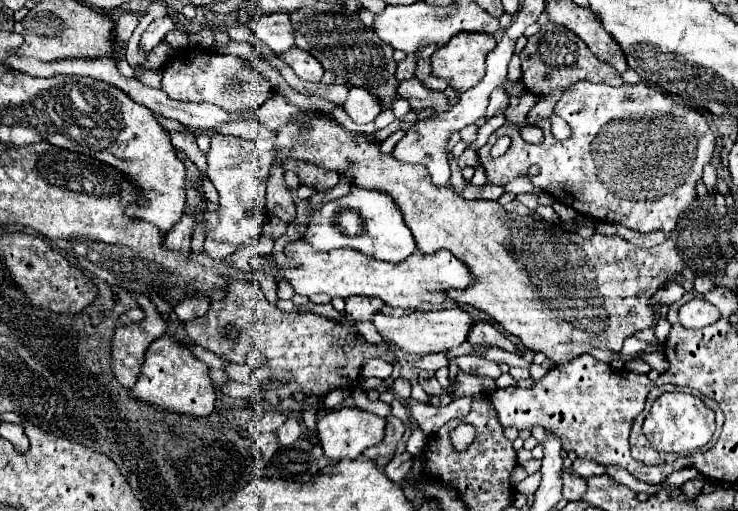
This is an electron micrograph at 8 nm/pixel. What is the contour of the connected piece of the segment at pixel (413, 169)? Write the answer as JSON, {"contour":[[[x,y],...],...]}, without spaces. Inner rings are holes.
{"contour":[[[310,116],[308,122],[310,122],[310,130],[308,130],[308,132],[302,132],[300,128],[296,128],[296,124],[288,124],[288,126],[280,128],[280,130],[276,132],[276,136],[280,138],[280,144],[294,144],[294,156],[288,156],[288,158],[308,160],[308,162],[320,164],[322,168],[336,170],[336,172],[344,174],[344,176],[346,176],[354,186],[358,186],[358,188],[380,190],[380,192],[390,194],[390,196],[396,200],[398,208],[402,210],[402,216],[404,216],[408,228],[410,228],[412,234],[414,234],[414,240],[416,240],[418,250],[422,250],[424,254],[432,254],[432,252],[436,252],[436,250],[446,248],[446,250],[454,252],[456,258],[464,260],[464,264],[468,264],[468,268],[472,270],[472,274],[474,274],[474,278],[476,278],[474,286],[470,286],[470,288],[466,288],[466,290],[452,290],[452,292],[448,292],[448,298],[452,298],[452,300],[458,302],[458,304],[470,304],[470,306],[474,306],[474,308],[486,312],[486,314],[488,314],[496,324],[500,324],[508,334],[516,336],[516,338],[522,342],[522,346],[526,346],[526,348],[530,348],[530,350],[534,350],[534,352],[546,354],[546,358],[550,358],[556,366],[566,364],[566,362],[572,360],[574,356],[586,352],[588,346],[590,346],[590,348],[604,348],[604,350],[610,350],[610,352],[620,352],[620,348],[622,348],[622,344],[624,344],[624,340],[626,340],[628,336],[632,336],[632,334],[636,334],[636,332],[640,332],[640,330],[646,330],[646,328],[652,328],[652,326],[654,326],[654,308],[652,308],[652,304],[650,304],[650,298],[652,298],[662,286],[666,286],[668,282],[678,282],[678,284],[682,284],[682,270],[684,270],[686,266],[684,266],[684,262],[682,262],[682,258],[680,258],[680,254],[678,254],[678,250],[676,250],[676,246],[674,246],[672,240],[666,240],[666,242],[662,242],[660,246],[654,246],[654,248],[650,248],[650,250],[644,250],[644,248],[632,246],[630,242],[622,240],[620,236],[602,236],[602,234],[594,234],[592,238],[580,238],[576,232],[570,232],[568,228],[562,228],[560,224],[548,224],[546,220],[532,218],[532,216],[508,214],[498,202],[492,202],[492,200],[464,200],[464,198],[458,196],[450,186],[436,188],[436,186],[430,182],[430,176],[428,176],[428,172],[426,172],[424,166],[414,166],[414,164],[398,162],[396,158],[392,158],[392,154],[382,154],[382,152],[378,150],[380,144],[368,142],[368,136],[360,136],[360,134],[348,132],[346,128],[338,126],[338,124],[336,124],[334,120],[330,120],[328,116]],[[304,136],[308,136],[308,144],[302,142]]]}

